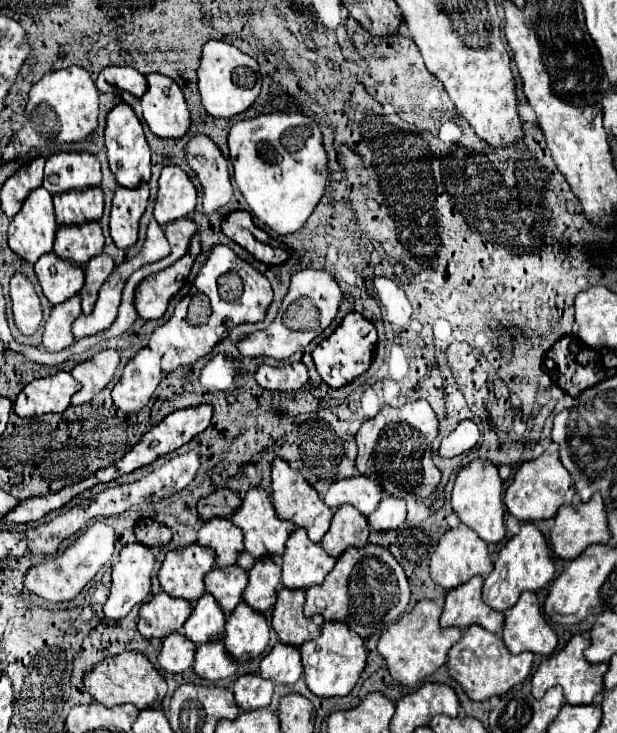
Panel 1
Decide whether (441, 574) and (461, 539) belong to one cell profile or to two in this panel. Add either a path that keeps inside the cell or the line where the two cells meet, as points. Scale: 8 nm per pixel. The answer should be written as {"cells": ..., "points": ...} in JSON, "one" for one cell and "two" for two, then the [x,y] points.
{"cells":"one","points":[[453,555]]}

